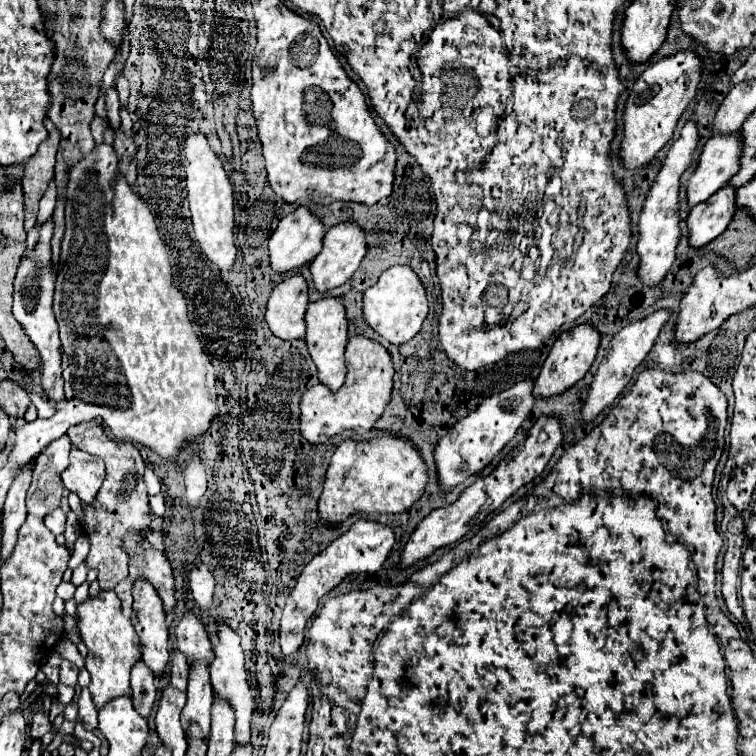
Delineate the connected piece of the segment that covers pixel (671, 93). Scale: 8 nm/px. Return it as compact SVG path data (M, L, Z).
M679 52L649 66L629 88L623 110L623 140L619 158L627 170L641 168L671 140L675 124L697 92L701 76L701 60L693 52Z

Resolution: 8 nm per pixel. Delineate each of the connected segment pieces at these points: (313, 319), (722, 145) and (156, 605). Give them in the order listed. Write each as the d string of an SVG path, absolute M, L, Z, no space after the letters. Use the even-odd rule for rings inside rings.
M321 298L313 304L309 304L307 314L305 314L305 324L307 324L307 350L311 360L317 366L317 376L319 382L325 384L331 392L337 392L343 386L347 366L345 366L345 346L347 346L347 318L345 318L345 308L341 298Z
M717 134L705 142L697 168L687 184L687 206L709 200L739 170L741 140L737 134Z
M147 580L133 582L133 616L131 624L141 640L141 658L161 676L169 662L169 632L163 602Z

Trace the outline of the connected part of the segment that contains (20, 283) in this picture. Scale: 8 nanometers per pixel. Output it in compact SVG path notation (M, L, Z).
M53 218L39 224L39 240L33 248L33 252L25 258L21 258L21 264L15 274L15 292L13 292L13 316L23 326L35 348L39 350L43 358L43 372L41 372L41 384L47 392L51 402L61 402L65 398L63 394L63 376L61 376L61 352L59 352L59 332L57 322L51 310L53 302L53 284L55 284L55 272L53 272L53 260L51 260L51 238L53 238Z

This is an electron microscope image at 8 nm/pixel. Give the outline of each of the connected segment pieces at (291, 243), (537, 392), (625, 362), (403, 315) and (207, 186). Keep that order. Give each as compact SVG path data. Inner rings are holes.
M297 208L293 214L285 216L277 230L271 234L269 238L269 266L279 272L291 272L291 270L299 270L301 266L309 264L315 260L315 256L321 252L323 248L323 236L325 236L325 228L319 222L317 216L313 216L307 208Z
M577 326L577 328L571 328L567 332L561 332L557 336L557 342L553 344L541 372L539 372L539 378L535 380L535 386L533 386L533 396L535 398L551 398L551 396L557 396L565 390L569 390L575 382L579 382L587 370L591 368L593 360L595 360L595 354L597 354L597 348L599 348L599 340L601 336L591 328L591 326Z
M657 310L655 314L651 314L651 316L647 316L647 318L639 320L639 322L633 322L633 324L625 326L623 330L619 330L619 332L613 336L613 340L611 340L611 342L607 344L607 348L605 348L605 358L603 358L603 362L599 364L597 374L593 376L591 388L589 388L587 398L585 398L585 404L583 404L583 408L581 408L581 420L583 420L585 424L593 422L593 420L623 392L623 388L629 384L629 380L631 380L635 368L637 368L637 366L643 362L643 358L649 354L649 350L651 350L655 338L659 336L661 326L667 322L667 318L669 318L669 312L667 312L667 310Z
M391 266L381 274L375 286L363 292L363 318L367 326L395 346L401 346L419 332L427 312L429 306L427 306L425 288L409 266Z
M195 132L187 136L187 144L183 144L183 168L187 170L187 202L191 204L191 232L195 232L195 240L199 248L207 246L211 240L211 250L203 250L203 254L221 270L229 272L237 258L237 248L233 244L233 184L229 182L223 164L217 154L211 150L207 136L203 132ZM199 148L199 150L197 150ZM219 168L219 178L215 170ZM201 196L201 198L199 198Z

